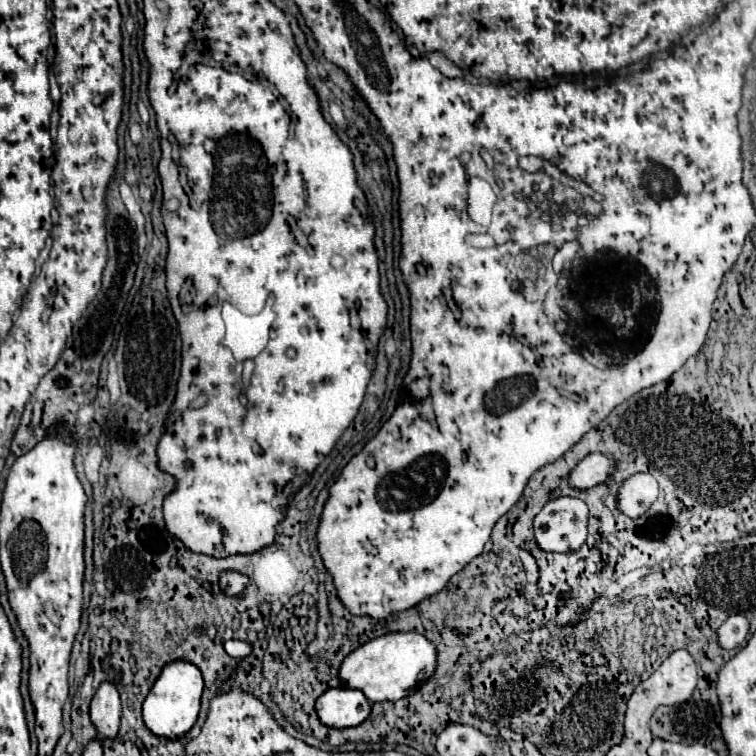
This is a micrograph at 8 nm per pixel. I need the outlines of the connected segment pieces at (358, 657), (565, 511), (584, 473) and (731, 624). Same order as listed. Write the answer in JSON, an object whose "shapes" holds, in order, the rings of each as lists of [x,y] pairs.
{"shapes":[[[[389,632],[353,650],[339,668],[339,678],[347,688],[361,690],[371,702],[401,700],[423,686],[437,670],[437,648],[419,632]]],[[[559,497],[547,502],[535,516],[535,540],[539,548],[551,552],[575,552],[587,540],[588,507],[575,497]]],[[[589,454],[585,460],[581,460],[575,466],[575,470],[569,476],[569,482],[575,488],[593,488],[609,480],[615,468],[617,468],[617,460],[605,454]]],[[[741,614],[729,616],[723,626],[717,630],[717,642],[721,648],[729,650],[729,648],[737,648],[743,644],[743,640],[747,638],[749,632],[749,622],[747,618],[743,618]]]]}

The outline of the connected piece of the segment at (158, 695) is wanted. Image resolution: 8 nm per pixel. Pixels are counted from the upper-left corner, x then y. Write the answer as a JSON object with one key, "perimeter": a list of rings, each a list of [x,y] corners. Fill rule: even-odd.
{"perimeter":[[[175,660],[163,666],[157,682],[143,702],[143,720],[145,726],[165,738],[179,738],[187,734],[197,722],[197,714],[201,708],[201,692],[203,692],[203,676],[201,670],[185,660]]]}

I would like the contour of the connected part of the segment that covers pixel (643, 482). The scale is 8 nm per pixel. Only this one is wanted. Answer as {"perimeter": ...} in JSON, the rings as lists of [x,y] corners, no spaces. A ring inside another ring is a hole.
{"perimeter":[[[635,474],[631,476],[619,490],[618,508],[623,512],[629,512],[631,518],[641,516],[647,506],[657,498],[657,482],[651,474]]]}

